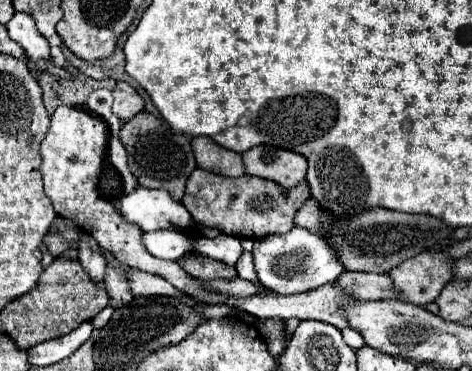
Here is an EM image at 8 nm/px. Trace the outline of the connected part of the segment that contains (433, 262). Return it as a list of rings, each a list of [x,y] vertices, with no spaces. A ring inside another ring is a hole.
[[[442,250],[422,252],[390,270],[390,278],[396,290],[400,290],[402,300],[424,306],[434,302],[442,288],[452,280],[452,266],[454,258],[446,256]]]

